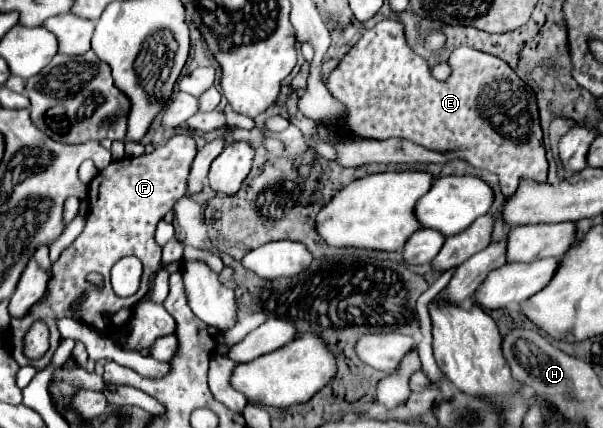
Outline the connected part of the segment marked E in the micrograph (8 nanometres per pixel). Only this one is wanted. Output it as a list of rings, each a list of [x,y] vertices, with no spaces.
[[[396,16],[384,18],[348,50],[348,54],[326,78],[328,92],[342,106],[346,106],[346,114],[336,122],[316,122],[316,134],[312,138],[322,142],[332,142],[334,136],[368,140],[386,140],[394,136],[408,138],[426,146],[428,150],[454,154],[458,160],[468,162],[476,170],[496,174],[504,196],[510,196],[516,190],[522,176],[536,182],[546,182],[548,160],[534,90],[530,90],[528,84],[522,82],[508,64],[504,64],[504,60],[466,46],[460,46],[450,54],[450,66],[452,74],[446,82],[434,80],[428,72],[426,60],[406,44],[404,24]]]

